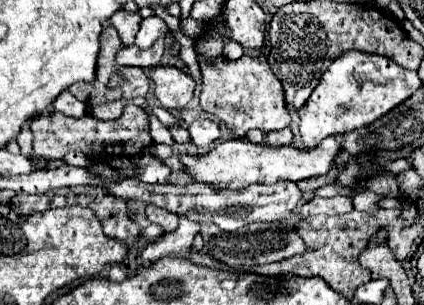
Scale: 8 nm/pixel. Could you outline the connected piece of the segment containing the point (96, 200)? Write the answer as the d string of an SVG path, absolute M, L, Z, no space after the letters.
M72 187L68 189L66 201L68 205L78 203L90 207L100 217L104 233L112 239L132 243L130 239L140 237L140 227L130 217L128 201L118 199L108 191L102 191L102 187Z

